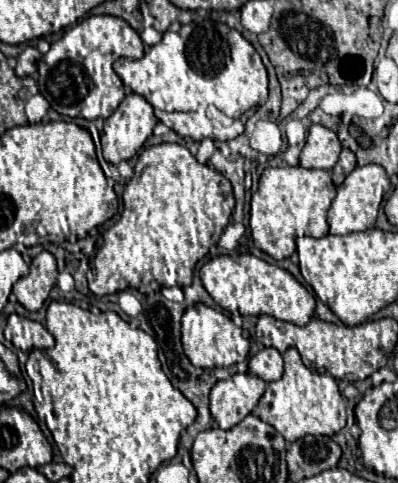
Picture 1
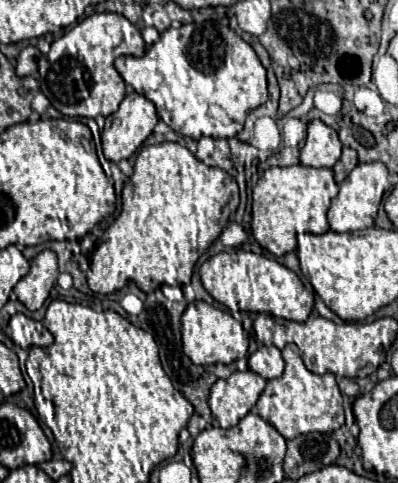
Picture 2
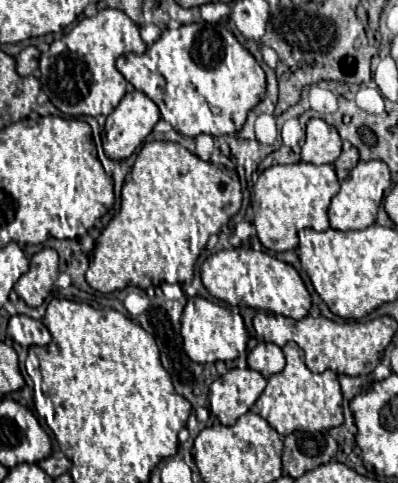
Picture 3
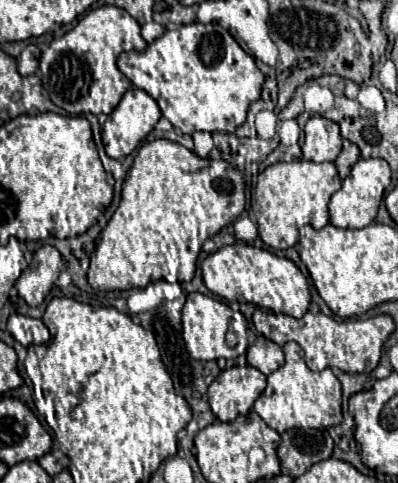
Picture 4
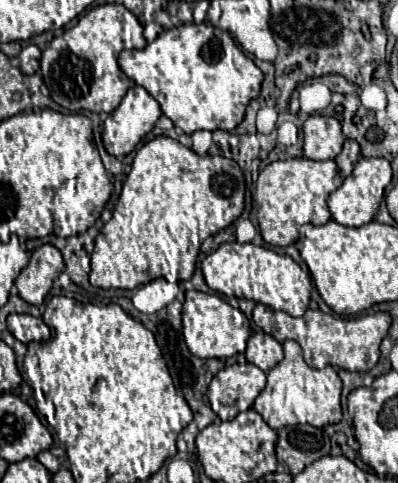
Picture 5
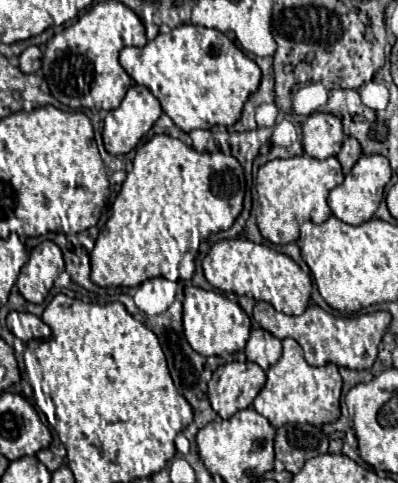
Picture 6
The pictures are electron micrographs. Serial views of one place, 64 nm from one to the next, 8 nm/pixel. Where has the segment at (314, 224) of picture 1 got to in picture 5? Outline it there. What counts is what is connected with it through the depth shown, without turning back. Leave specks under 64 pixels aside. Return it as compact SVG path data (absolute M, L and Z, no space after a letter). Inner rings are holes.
M292 158L292 160L276 160L268 164L264 170L260 170L258 182L256 182L256 198L258 198L258 226L264 242L272 246L290 246L298 240L298 230L300 224L310 222L310 224L326 224L330 220L330 210L328 210L328 196L342 184L342 176L336 168L334 160L324 160L316 162L310 158Z

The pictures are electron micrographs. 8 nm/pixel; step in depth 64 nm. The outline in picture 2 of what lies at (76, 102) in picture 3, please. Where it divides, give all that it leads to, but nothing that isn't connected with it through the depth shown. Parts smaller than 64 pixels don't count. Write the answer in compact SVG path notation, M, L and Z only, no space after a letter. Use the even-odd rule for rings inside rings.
M96 12L52 42L50 52L40 58L40 90L64 116L110 116L118 110L118 104L126 94L126 84L116 72L114 60L122 54L142 56L144 50L146 44L140 32L124 16L114 12Z

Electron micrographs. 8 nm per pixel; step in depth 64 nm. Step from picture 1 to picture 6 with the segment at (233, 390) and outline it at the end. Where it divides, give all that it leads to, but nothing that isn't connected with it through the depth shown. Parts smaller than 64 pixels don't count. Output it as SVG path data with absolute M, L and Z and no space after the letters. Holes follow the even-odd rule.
M246 360L218 366L208 382L210 404L222 418L230 418L252 404L264 382L266 372L256 362Z

